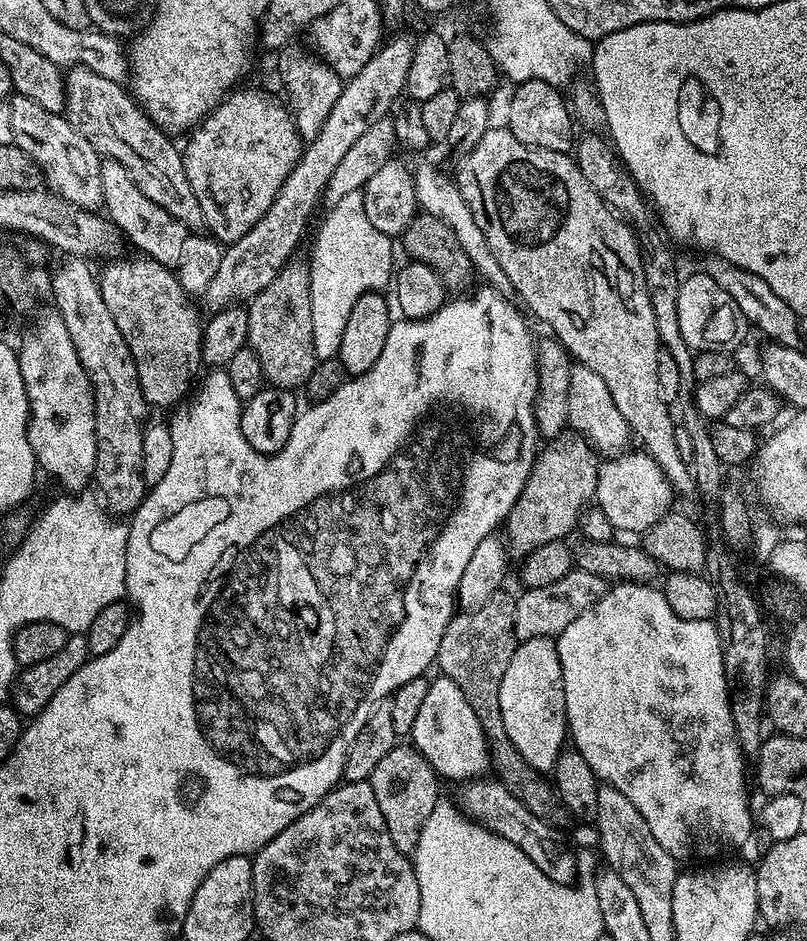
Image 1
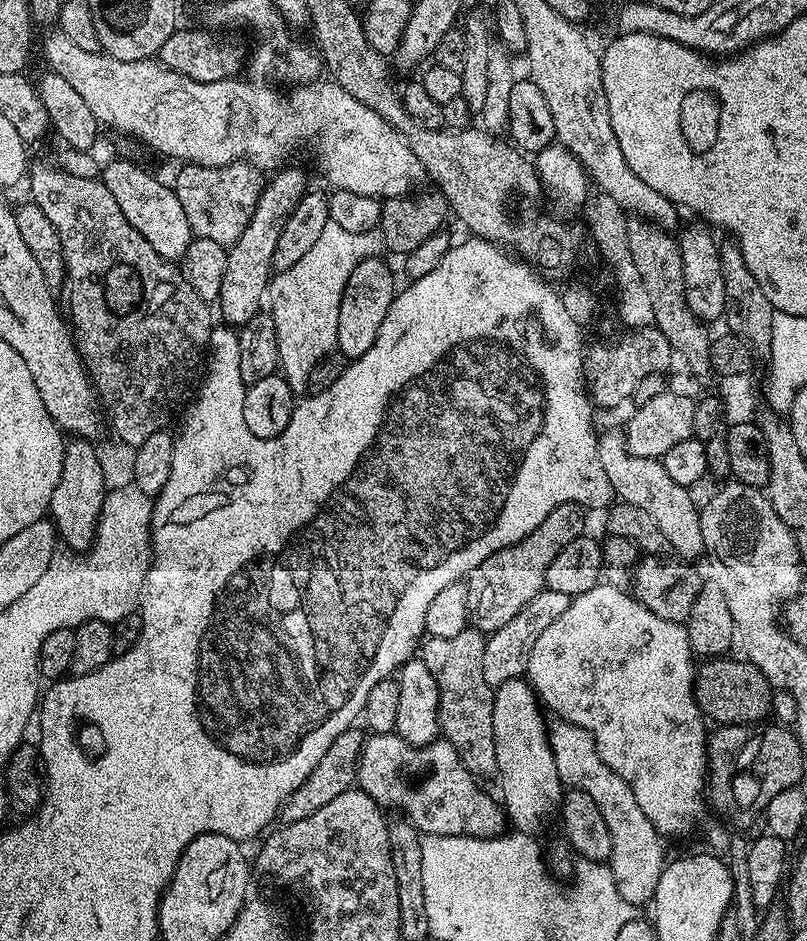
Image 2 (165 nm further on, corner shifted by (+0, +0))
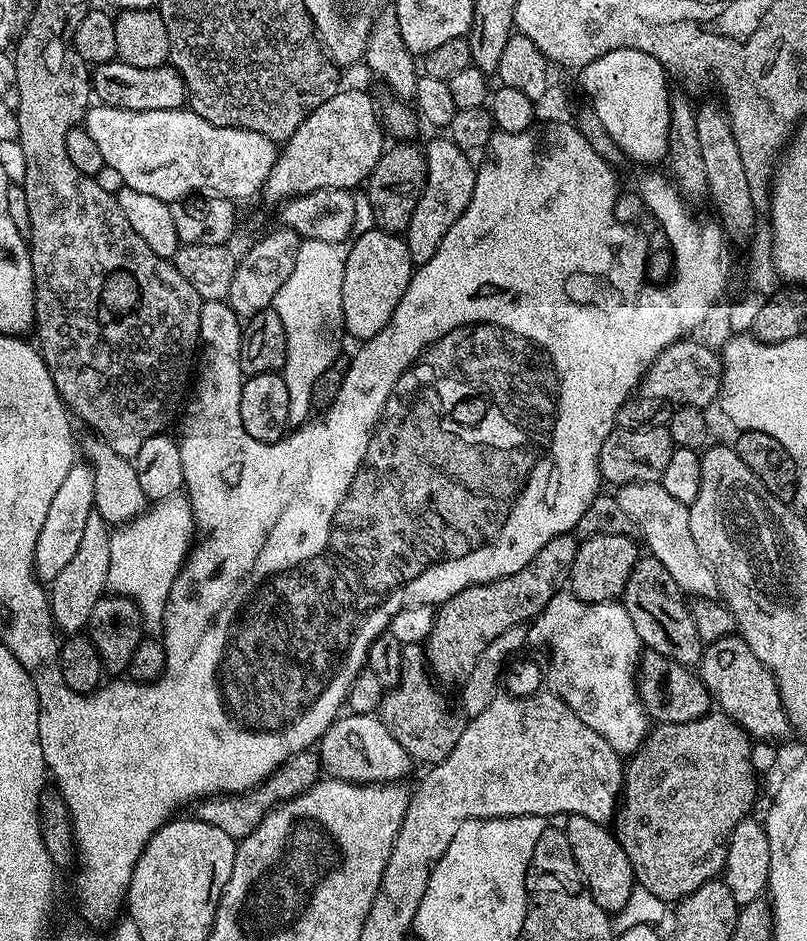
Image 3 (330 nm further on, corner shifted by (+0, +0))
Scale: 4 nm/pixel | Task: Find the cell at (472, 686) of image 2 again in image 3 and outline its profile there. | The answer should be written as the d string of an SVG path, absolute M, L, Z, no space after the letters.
M405 644L402 673L398 678L397 688L389 687L384 693L384 701L380 703L378 715L384 725L394 734L398 742L412 756L413 761L431 766L450 754L460 737L462 720L459 715L448 709L441 689L434 683L429 669L426 667L426 652L419 644Z

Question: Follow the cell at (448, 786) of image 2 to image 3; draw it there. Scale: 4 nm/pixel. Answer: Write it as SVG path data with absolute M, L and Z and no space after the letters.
M341 715L326 730L318 745L323 771L331 779L351 784L391 784L403 781L404 775L414 767L412 756L390 734L379 715Z

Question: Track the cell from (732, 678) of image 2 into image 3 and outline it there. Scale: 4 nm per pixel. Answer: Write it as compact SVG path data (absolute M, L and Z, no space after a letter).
M645 651L636 669L636 689L644 711L661 724L692 722L707 716L714 701L699 675L689 665L679 664L657 652Z

